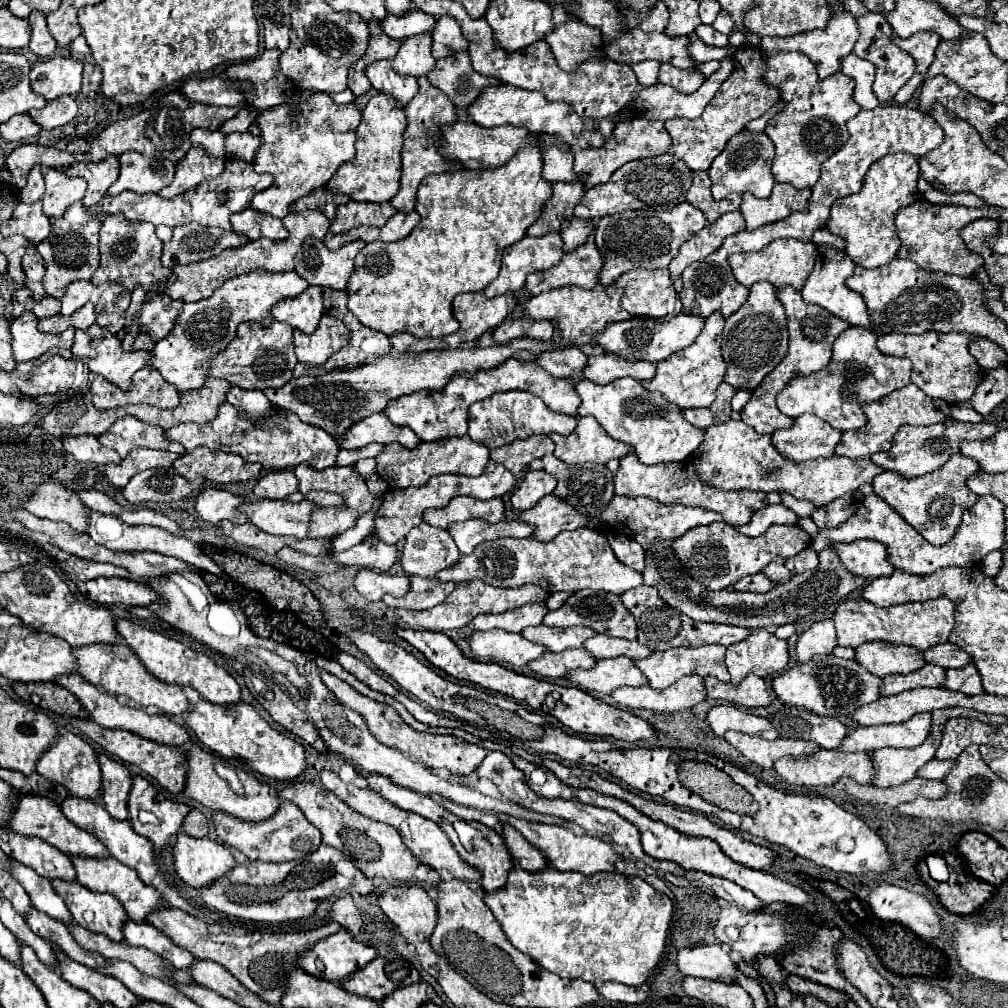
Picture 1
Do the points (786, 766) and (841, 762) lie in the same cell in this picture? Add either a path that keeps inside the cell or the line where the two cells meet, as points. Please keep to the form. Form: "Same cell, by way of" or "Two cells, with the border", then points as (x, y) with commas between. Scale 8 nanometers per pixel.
Same cell, by way of (815, 762)

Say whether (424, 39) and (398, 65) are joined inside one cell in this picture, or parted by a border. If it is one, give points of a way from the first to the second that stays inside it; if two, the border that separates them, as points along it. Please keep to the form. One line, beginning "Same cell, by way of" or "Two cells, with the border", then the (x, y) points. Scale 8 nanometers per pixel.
Same cell, by way of (418, 58)

